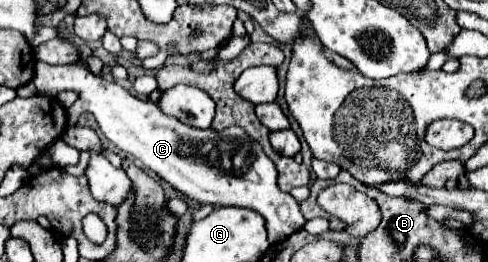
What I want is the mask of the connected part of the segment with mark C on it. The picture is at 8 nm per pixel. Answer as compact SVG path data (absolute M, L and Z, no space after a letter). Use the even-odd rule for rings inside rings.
M36 62L34 70L36 70L36 74L34 74L32 82L38 88L38 94L56 96L62 90L74 90L80 94L80 98L66 112L68 126L74 126L82 112L92 112L102 134L118 150L140 160L146 168L154 170L162 180L172 184L176 190L180 190L188 200L196 200L200 204L212 204L212 206L244 206L244 208L260 212L266 218L270 244L286 240L292 232L296 232L304 226L304 218L302 218L298 202L290 194L278 190L278 184L276 184L278 174L276 174L274 162L264 154L262 146L258 146L258 142L254 142L242 128L230 126L226 130L216 132L212 128L202 130L202 128L182 124L178 118L164 114L156 102L140 100L134 94L130 94L128 90L120 88L118 84L108 82L102 76L94 76L86 66L82 66L82 62L76 62L74 66L51 66Z

